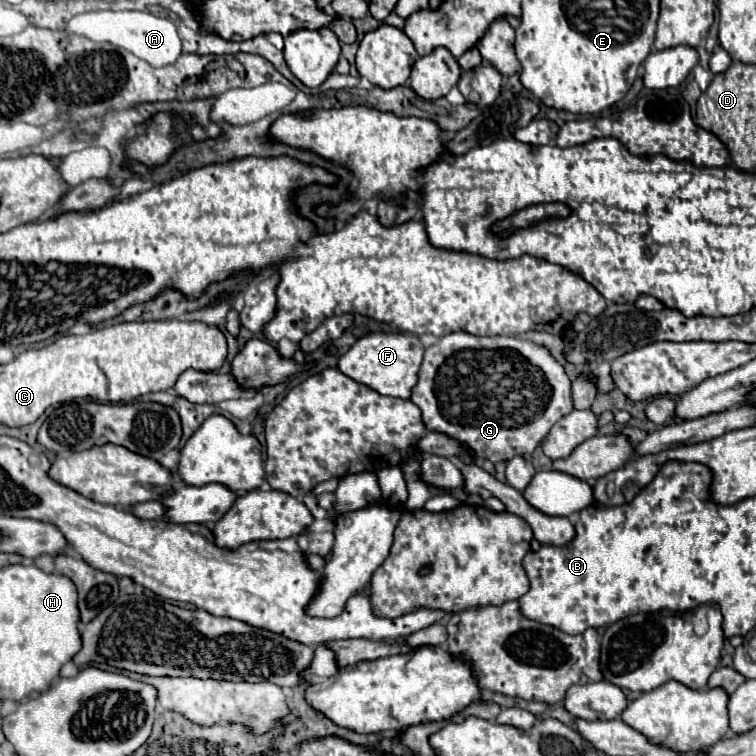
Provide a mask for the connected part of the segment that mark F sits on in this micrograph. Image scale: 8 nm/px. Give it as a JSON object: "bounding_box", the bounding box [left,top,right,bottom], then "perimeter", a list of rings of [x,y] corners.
{"bounding_box":[337,332,423,400],"perimeter":[[[375,332],[359,338],[337,362],[339,370],[359,384],[373,388],[383,396],[397,396],[407,400],[417,382],[417,372],[423,360],[423,344],[415,334]]]}

